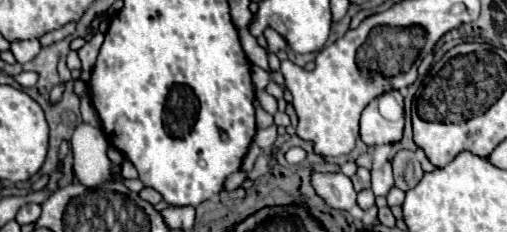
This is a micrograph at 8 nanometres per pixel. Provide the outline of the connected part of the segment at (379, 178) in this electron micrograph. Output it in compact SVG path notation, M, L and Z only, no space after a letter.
M384 162L378 170L372 170L372 190L376 196L386 196L392 186L394 186L394 178L392 178L390 162Z

